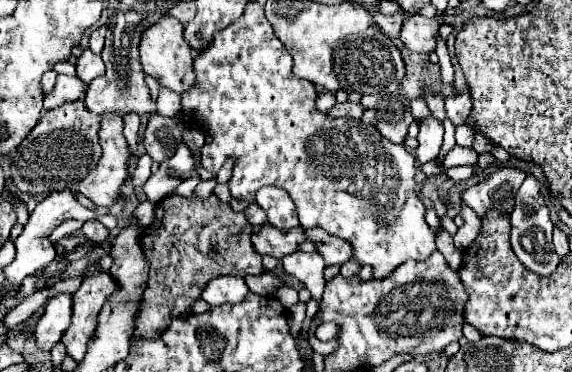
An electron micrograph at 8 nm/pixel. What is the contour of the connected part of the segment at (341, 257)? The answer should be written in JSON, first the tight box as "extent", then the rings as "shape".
{"extent":[308,227,352,265],"shape":[[[320,227],[308,229],[308,239],[318,245],[318,251],[324,255],[326,265],[342,265],[352,257],[352,247],[348,247],[344,239],[336,239],[336,235],[324,233]]]}

